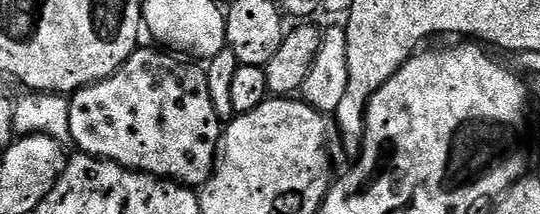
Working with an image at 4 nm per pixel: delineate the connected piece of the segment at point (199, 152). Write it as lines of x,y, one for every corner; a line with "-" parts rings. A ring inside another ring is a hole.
140,48
135,50
125,60
125,64
111,78
106,78
100,82
95,82
83,90
76,90
70,95
69,101
69,128
71,132
70,141
79,145
78,149
84,154
92,154
95,158
103,158
107,162
115,162
118,166
123,166
126,170
133,170
141,174
151,174
160,180
174,180
181,186
188,188
202,187
203,183
208,182
211,173
215,171
217,155
221,150
221,119
219,113
213,108
213,100
209,96
209,80
207,79
206,69
202,65
196,64
191,60
184,60
174,53
168,52
163,48
146,50

